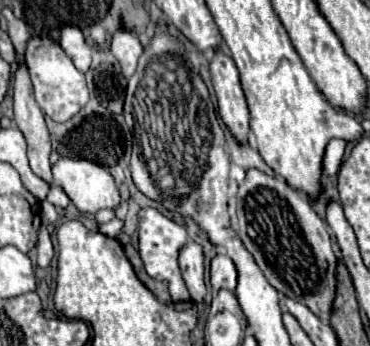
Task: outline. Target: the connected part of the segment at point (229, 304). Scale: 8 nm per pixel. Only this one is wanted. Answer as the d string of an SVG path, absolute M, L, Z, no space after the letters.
M219 290L219 294L213 298L213 304L211 304L211 312L221 312L221 310L235 312L243 320L243 314L241 314L237 298L231 292L227 292L227 290Z

